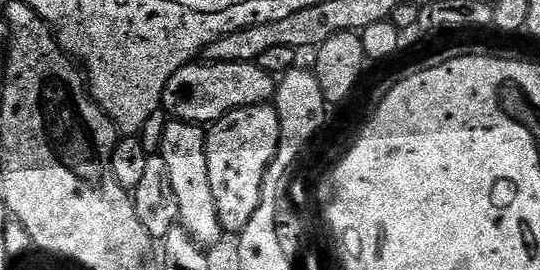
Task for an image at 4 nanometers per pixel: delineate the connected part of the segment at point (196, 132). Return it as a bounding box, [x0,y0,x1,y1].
[161,119,225,250]

